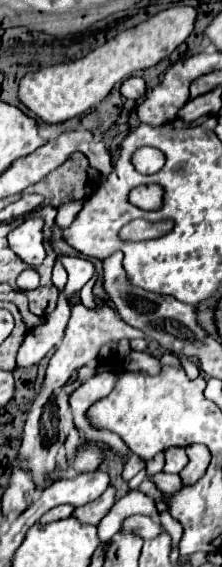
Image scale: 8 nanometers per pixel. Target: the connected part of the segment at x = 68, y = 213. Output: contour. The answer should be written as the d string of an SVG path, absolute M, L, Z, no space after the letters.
M69 202L67 206L61 206L59 210L57 210L57 218L55 218L55 222L57 222L57 226L59 228L65 228L65 226L69 226L69 222L75 218L75 214L77 214L77 210L81 210L81 202Z

